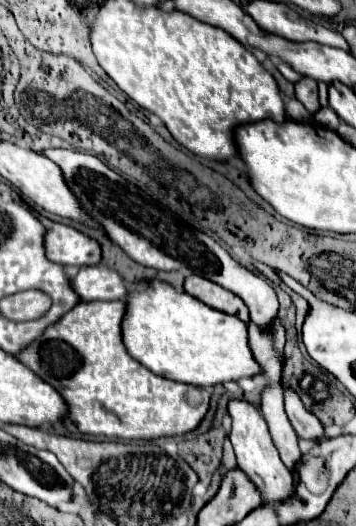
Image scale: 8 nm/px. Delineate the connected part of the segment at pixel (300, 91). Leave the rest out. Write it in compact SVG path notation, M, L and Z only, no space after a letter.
M303 77L295 83L295 97L309 109L311 113L319 111L319 97L317 97L317 81Z

